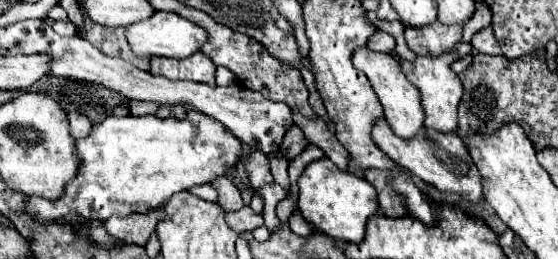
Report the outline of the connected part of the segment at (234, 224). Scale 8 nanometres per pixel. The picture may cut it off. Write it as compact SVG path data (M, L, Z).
M243 207L239 211L229 211L229 213L225 213L225 219L231 225L231 229L235 229L237 233L253 231L255 227L263 225L263 215L253 213L251 207Z

